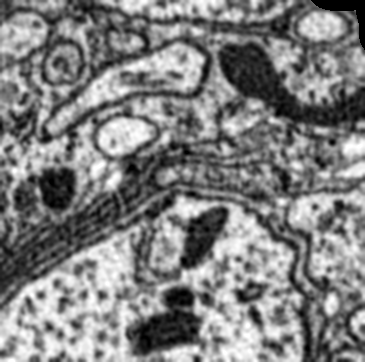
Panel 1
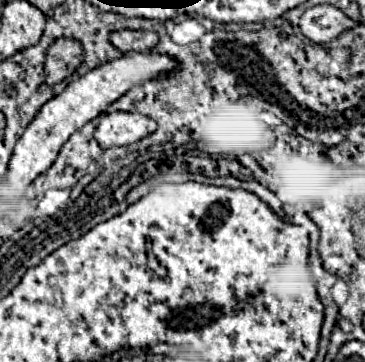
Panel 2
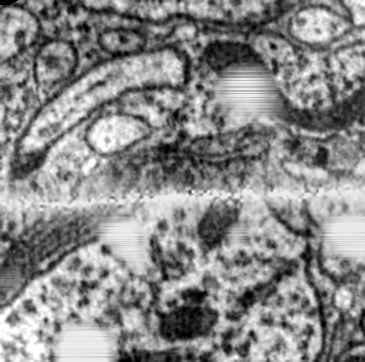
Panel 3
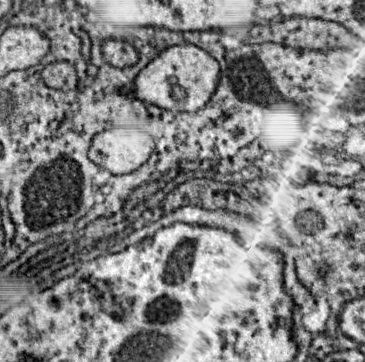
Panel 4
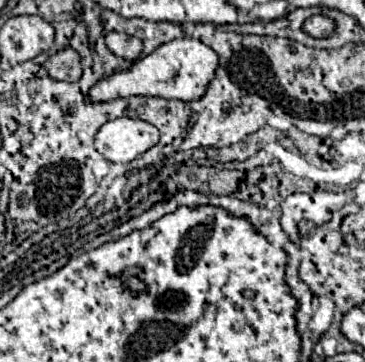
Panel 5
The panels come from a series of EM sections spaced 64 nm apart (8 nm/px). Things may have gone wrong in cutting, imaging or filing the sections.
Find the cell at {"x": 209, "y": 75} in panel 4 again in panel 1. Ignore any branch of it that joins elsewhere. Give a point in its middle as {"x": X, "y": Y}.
{"x": 178, "y": 68}

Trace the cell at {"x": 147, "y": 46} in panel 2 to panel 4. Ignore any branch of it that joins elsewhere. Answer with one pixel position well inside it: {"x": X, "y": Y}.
{"x": 121, "y": 55}

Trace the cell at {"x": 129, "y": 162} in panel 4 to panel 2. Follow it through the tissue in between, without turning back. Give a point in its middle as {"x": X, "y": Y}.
{"x": 116, "y": 130}

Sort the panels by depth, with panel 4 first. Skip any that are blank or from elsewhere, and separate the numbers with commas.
4, 5, 1, 3, 2

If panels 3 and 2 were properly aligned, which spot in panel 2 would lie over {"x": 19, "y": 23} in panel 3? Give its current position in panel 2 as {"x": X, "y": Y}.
{"x": 27, "y": 23}

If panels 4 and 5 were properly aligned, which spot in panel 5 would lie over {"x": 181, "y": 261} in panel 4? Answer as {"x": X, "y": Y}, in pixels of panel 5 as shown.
{"x": 185, "y": 254}

